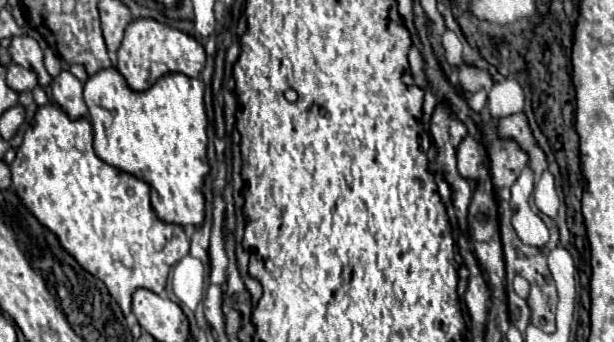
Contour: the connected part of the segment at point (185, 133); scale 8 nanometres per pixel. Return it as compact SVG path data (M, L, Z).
M103 68L87 78L83 90L93 124L95 154L103 162L145 180L151 186L151 204L161 220L201 226L205 218L201 186L209 174L203 82L171 72L151 88L135 92L117 68Z

